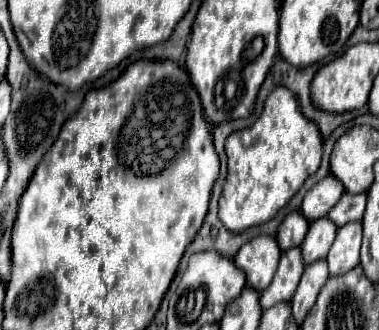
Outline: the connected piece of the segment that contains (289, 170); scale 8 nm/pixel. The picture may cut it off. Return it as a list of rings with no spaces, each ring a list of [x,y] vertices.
[[[275,87],[257,121],[227,137],[225,153],[229,159],[229,173],[219,201],[219,217],[227,229],[241,233],[273,219],[299,191],[303,181],[319,169],[323,139],[319,127],[301,113],[297,97],[285,87]]]

